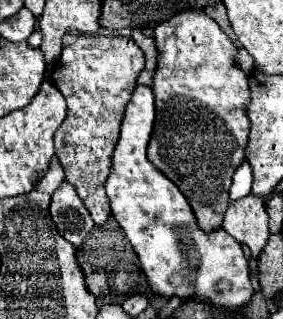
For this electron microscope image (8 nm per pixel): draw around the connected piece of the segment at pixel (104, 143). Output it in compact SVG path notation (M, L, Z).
M63 36L63 50L53 66L51 82L67 100L67 118L55 132L55 154L71 182L91 212L95 224L105 224L111 216L111 202L105 196L105 182L113 166L113 150L119 140L125 106L133 98L137 76L143 70L143 52L127 36Z

